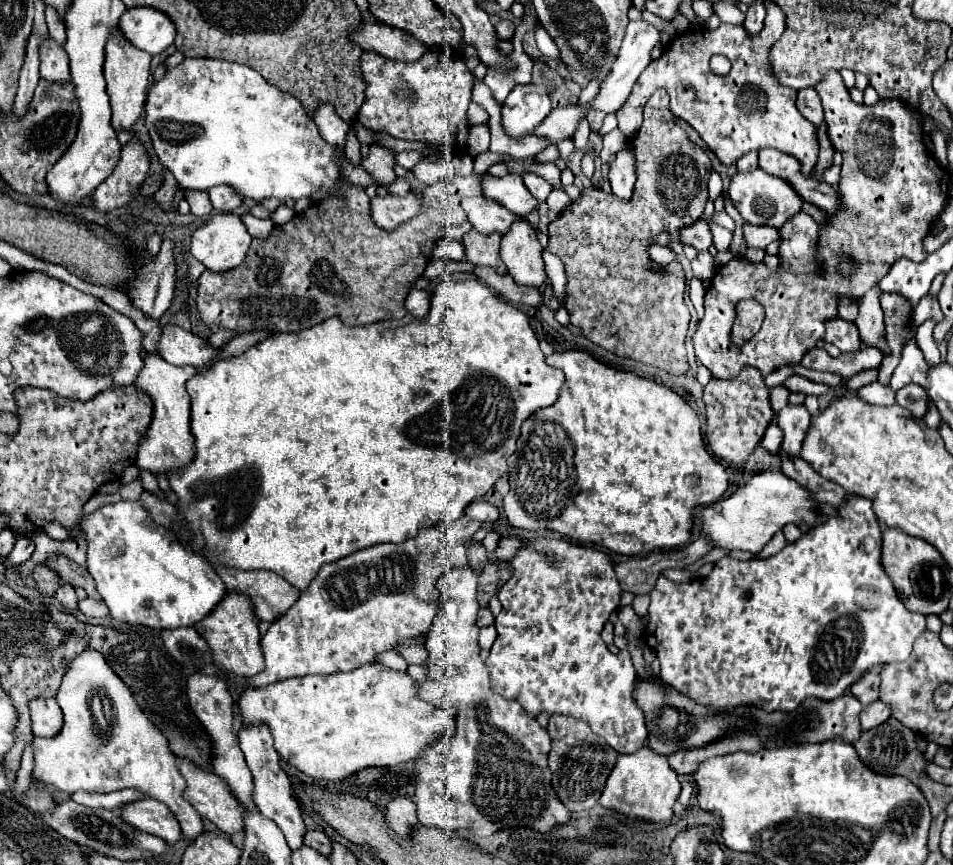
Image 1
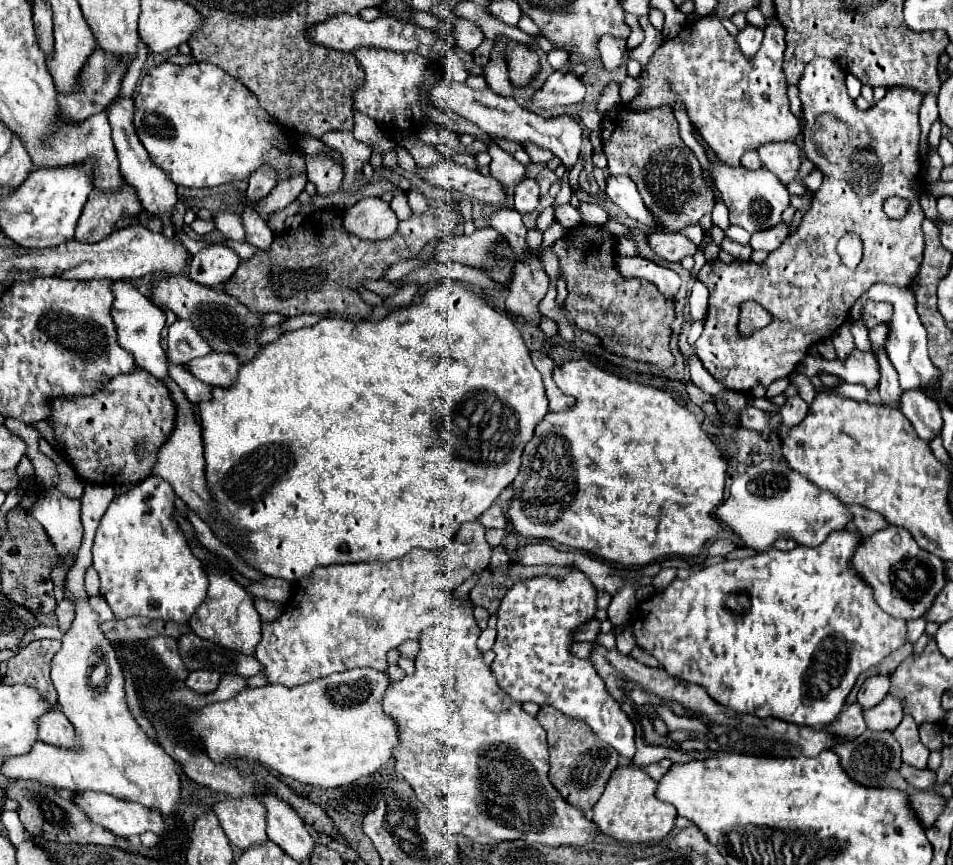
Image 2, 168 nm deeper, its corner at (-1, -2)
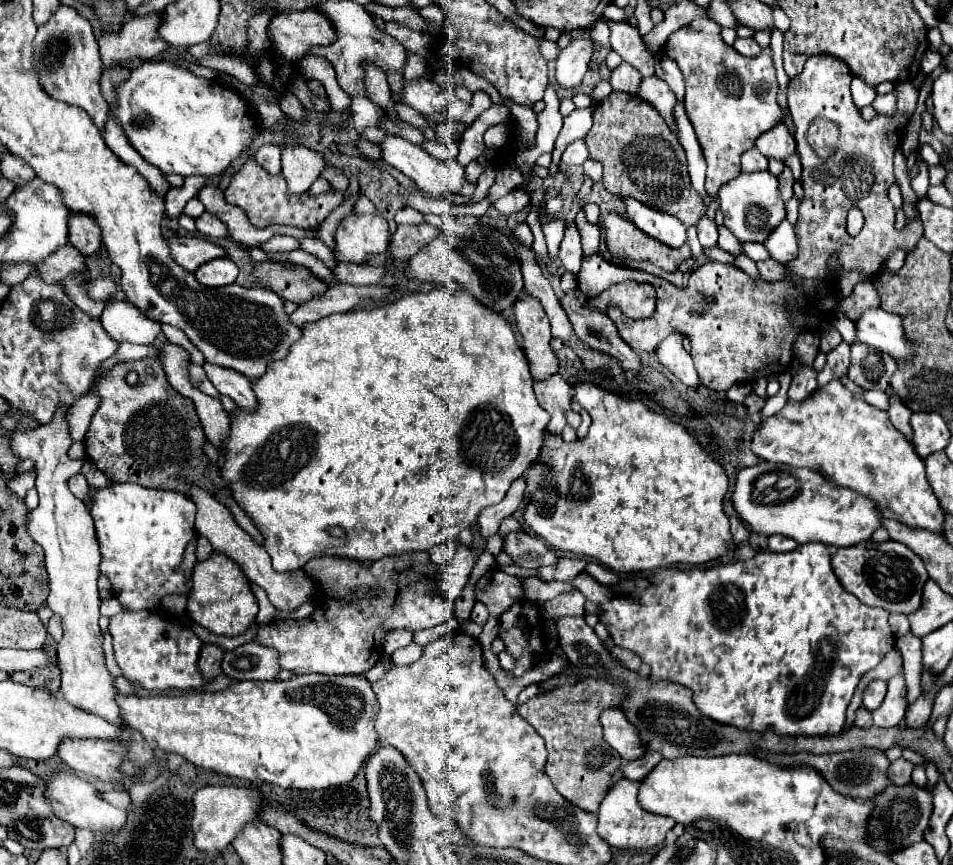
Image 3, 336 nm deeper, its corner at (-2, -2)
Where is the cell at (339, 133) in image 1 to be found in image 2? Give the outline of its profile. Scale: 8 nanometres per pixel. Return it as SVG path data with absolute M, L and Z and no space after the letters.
M329 132L321 140L323 140L325 146L341 154L344 171L341 190L343 192L351 192L353 186L355 186L355 182L357 182L357 174L361 172L361 168L365 166L365 162L369 162L371 148L367 144L355 140L353 132Z

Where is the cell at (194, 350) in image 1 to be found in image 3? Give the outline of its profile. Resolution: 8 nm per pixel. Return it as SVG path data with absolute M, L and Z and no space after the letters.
M204 364L206 376L208 380L214 384L214 388L224 394L230 396L236 406L244 408L244 410L254 410L256 408L256 394L252 392L252 386L248 382L248 378L232 368L224 368L218 364Z

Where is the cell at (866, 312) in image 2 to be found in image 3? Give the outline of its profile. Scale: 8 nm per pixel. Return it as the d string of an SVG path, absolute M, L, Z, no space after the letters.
M858 282L854 286L854 292L850 296L846 296L840 304L840 310L850 318L850 320L858 320L866 310L870 308L880 308L880 298L876 294L876 288L872 286L872 282Z

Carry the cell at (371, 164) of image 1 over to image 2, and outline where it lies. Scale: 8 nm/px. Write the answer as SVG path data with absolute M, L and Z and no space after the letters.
M403 192L395 194L393 200L391 200L391 210L397 214L399 220L407 220L411 216L411 208L407 204L407 196Z

